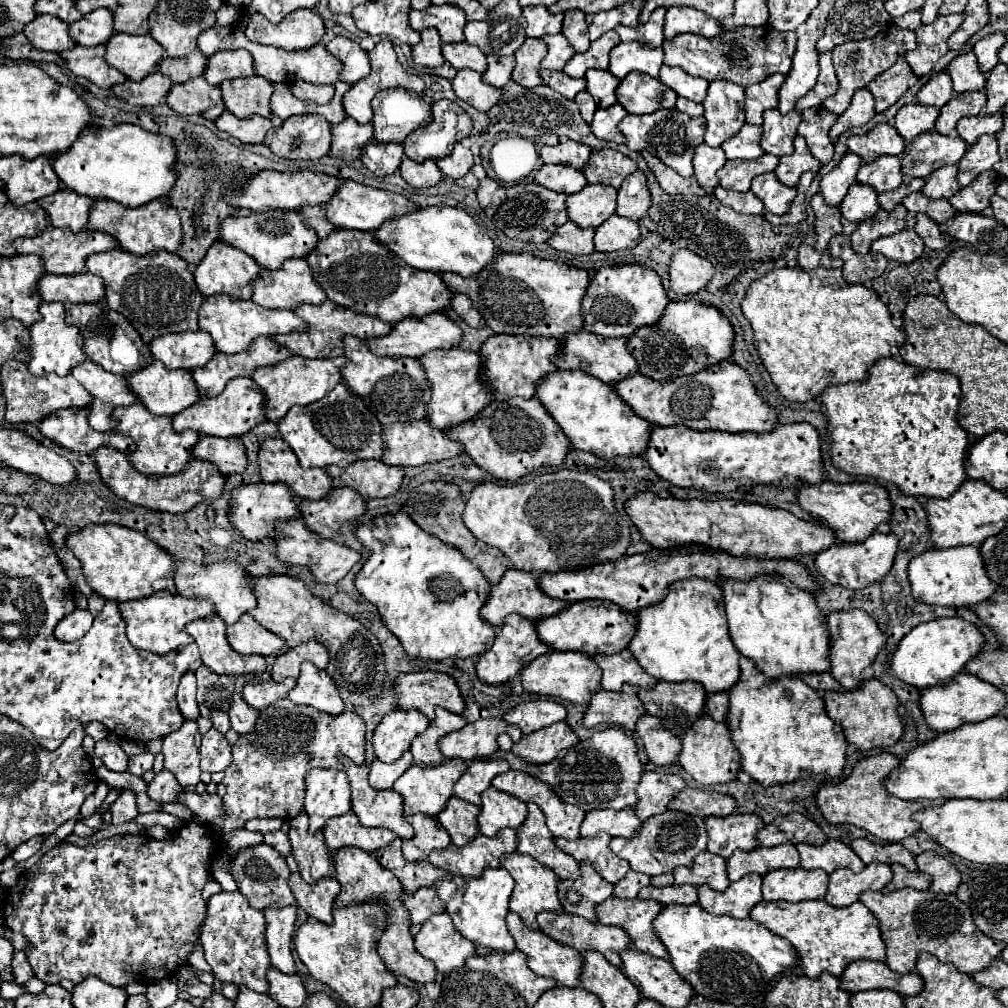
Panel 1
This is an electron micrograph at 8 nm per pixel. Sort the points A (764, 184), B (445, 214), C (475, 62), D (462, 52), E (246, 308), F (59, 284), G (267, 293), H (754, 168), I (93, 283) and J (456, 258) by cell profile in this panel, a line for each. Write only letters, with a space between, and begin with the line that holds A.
A
B J
C D
E
F I
G
H

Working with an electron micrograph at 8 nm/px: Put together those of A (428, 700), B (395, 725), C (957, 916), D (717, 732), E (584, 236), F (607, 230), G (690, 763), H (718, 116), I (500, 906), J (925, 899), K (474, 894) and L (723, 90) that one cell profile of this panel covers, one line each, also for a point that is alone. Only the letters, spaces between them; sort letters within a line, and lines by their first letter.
A
B
C J
D G
E
F
H L
I K

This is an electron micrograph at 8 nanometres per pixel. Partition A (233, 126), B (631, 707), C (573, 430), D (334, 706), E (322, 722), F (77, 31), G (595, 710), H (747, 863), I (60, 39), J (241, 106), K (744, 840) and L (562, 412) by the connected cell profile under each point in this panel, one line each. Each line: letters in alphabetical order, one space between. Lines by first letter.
A
B G
C L
D
E
F
H
I
J
K

